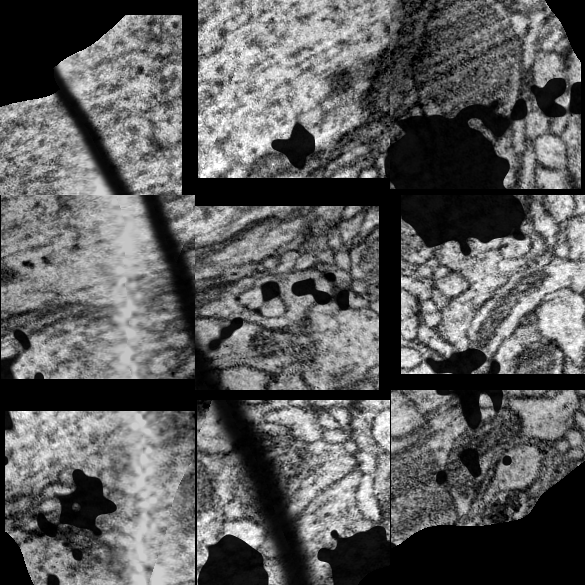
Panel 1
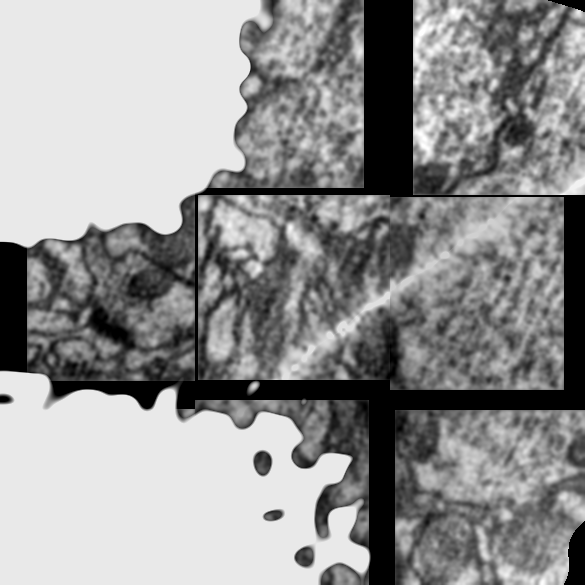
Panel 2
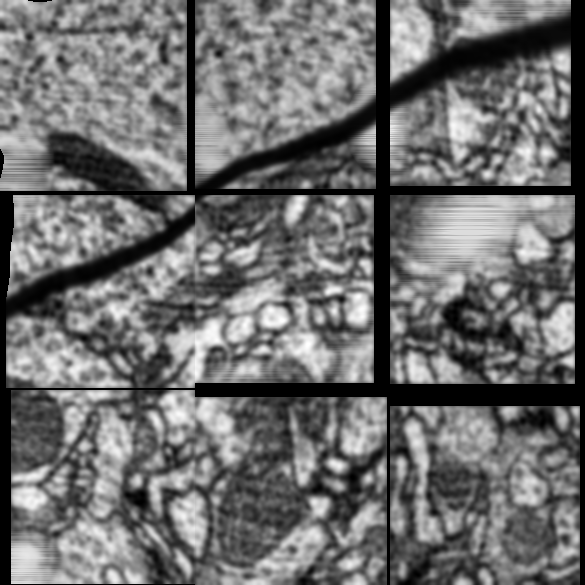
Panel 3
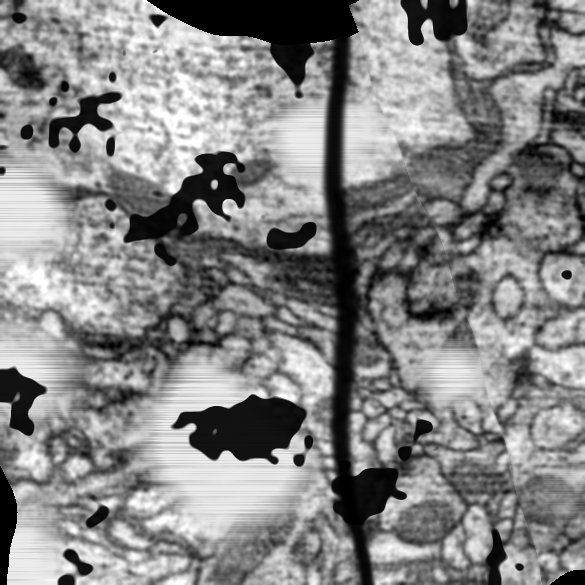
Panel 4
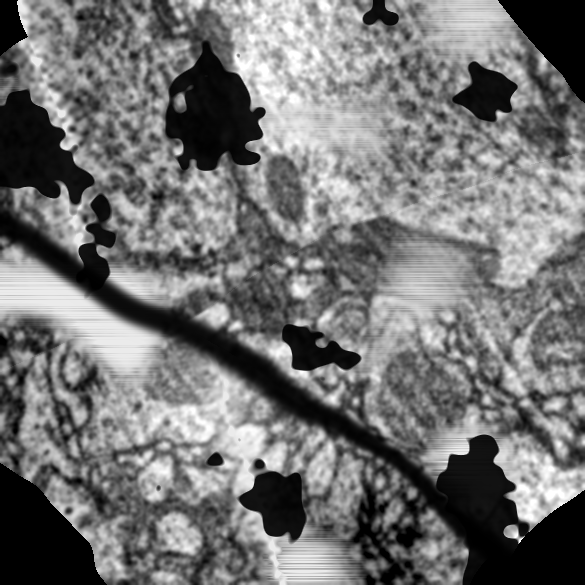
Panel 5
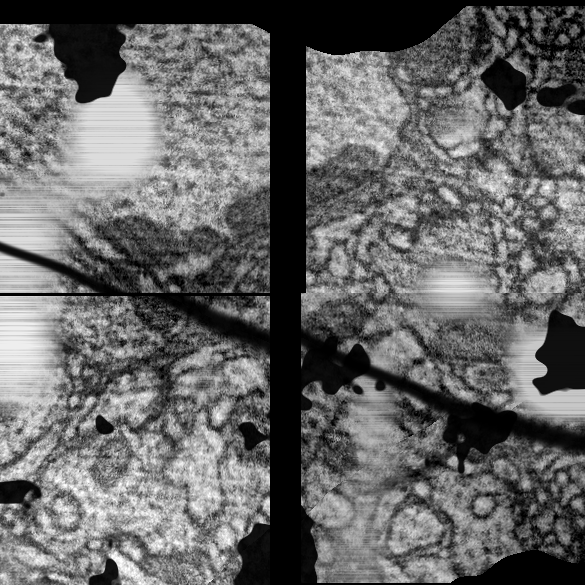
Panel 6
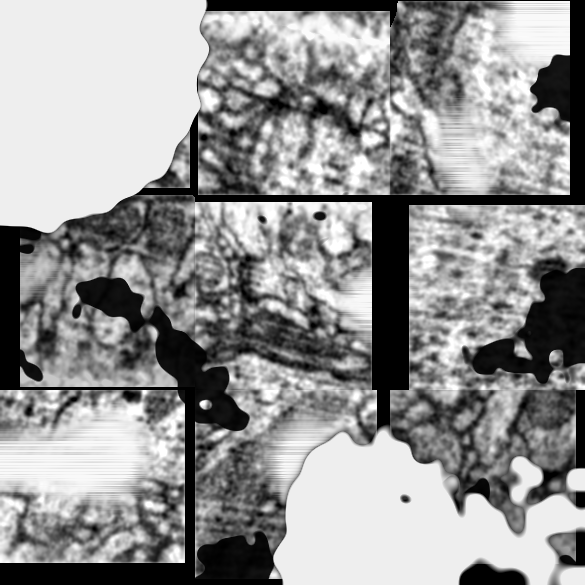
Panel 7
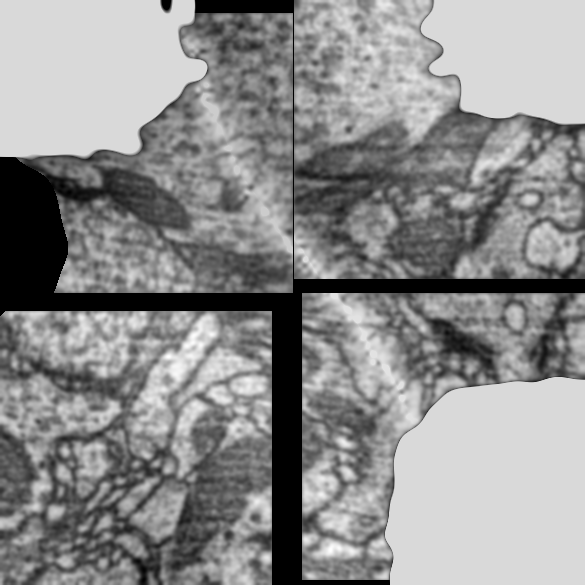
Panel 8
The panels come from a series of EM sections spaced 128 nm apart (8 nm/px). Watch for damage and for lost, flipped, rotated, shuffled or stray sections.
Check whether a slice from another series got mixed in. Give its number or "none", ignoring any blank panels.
none

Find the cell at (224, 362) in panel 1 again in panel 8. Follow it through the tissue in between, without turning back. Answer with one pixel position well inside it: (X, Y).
(330, 400)

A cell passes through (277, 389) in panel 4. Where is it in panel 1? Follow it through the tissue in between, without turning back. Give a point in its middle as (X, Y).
(244, 383)

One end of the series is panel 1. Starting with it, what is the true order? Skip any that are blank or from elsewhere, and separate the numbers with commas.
1, 7, 4, 8, 3, 5, 2, 6

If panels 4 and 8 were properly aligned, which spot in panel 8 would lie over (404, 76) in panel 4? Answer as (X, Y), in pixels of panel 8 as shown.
(430, 53)

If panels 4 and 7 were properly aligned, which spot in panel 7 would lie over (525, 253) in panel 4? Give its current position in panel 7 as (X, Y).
(245, 446)

